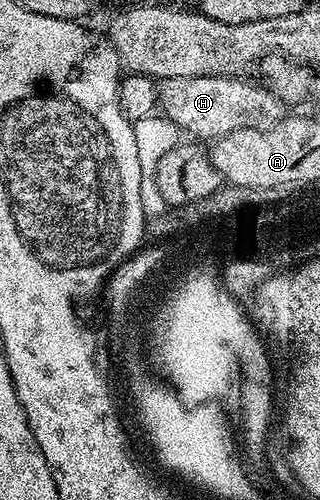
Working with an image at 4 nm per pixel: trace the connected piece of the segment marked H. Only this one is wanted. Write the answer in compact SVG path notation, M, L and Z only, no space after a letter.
M193 76L173 77L159 83L159 107L174 121L180 132L196 140L221 137L242 127L274 125L284 118L285 104L272 90L265 91L253 83L242 83L239 77Z

